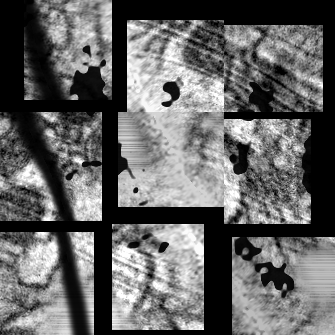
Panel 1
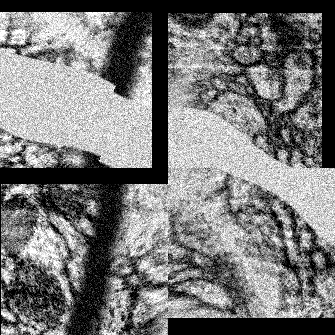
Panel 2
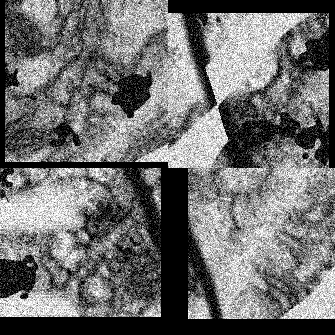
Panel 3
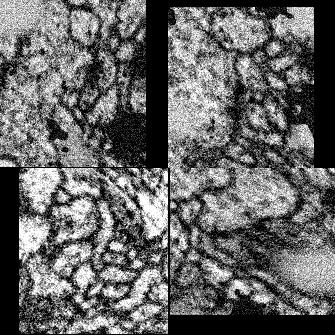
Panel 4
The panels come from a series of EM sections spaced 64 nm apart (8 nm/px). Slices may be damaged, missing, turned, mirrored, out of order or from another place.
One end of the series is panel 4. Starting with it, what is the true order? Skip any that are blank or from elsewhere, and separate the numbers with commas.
4, 3, 1, 2

